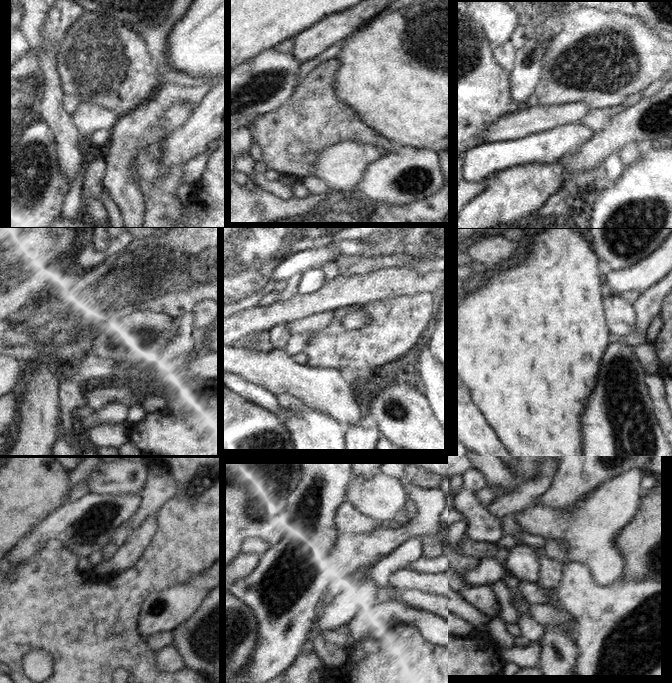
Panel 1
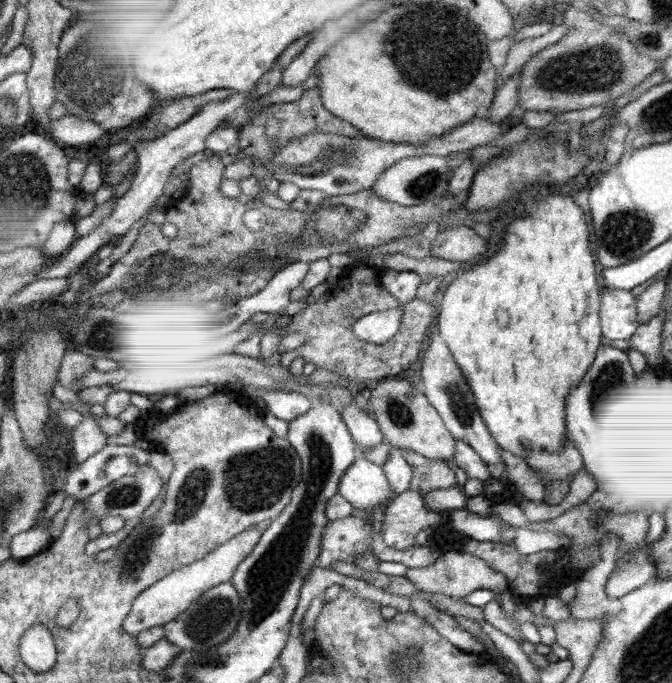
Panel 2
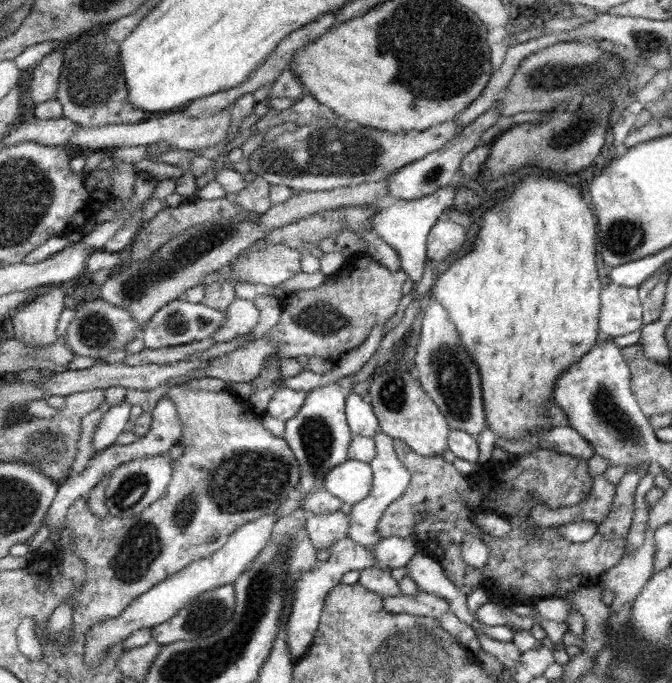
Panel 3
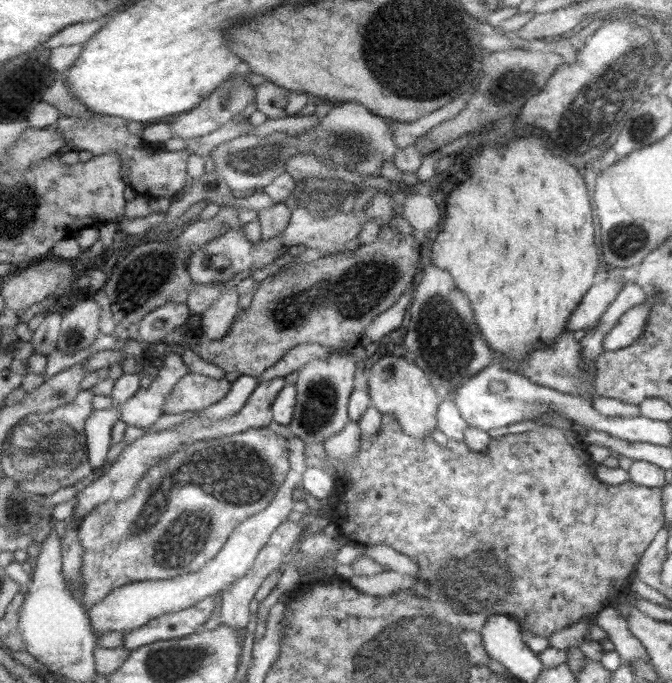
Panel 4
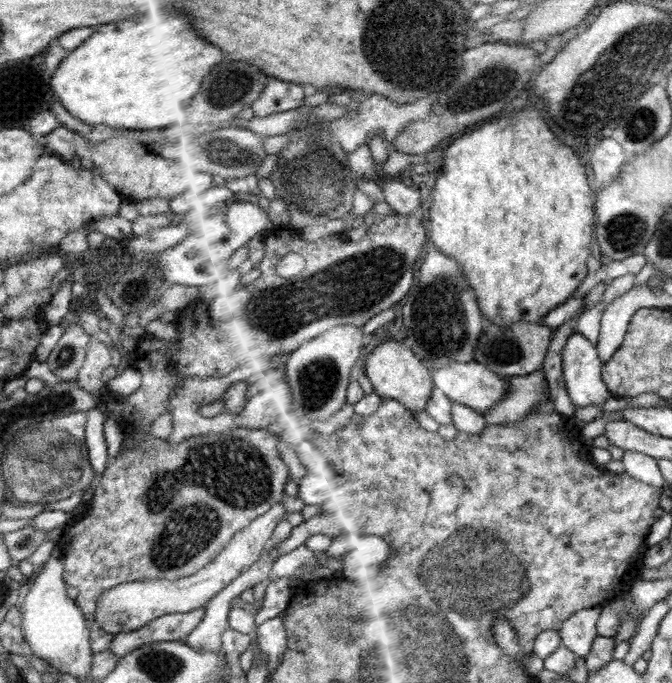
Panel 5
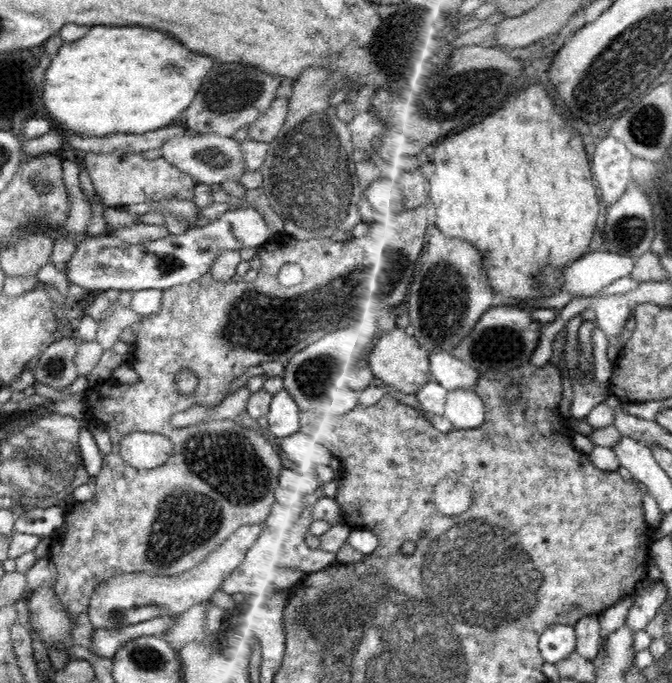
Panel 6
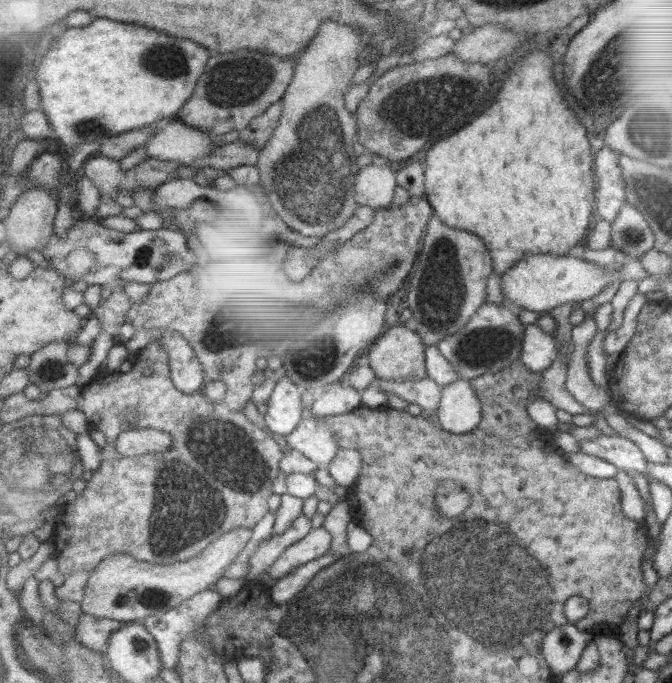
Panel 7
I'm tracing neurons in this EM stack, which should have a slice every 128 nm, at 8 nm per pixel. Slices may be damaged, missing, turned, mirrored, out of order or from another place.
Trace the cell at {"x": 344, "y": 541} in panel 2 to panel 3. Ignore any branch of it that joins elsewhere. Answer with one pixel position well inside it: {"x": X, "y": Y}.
{"x": 323, "y": 529}

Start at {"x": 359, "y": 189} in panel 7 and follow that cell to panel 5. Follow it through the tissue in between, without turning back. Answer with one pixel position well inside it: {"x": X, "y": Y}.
{"x": 403, "y": 200}

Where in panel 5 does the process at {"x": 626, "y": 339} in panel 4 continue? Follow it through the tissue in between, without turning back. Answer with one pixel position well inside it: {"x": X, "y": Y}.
{"x": 614, "y": 319}

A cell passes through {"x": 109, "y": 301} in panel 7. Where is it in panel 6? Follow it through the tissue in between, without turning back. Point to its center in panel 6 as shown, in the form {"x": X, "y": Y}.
{"x": 116, "y": 319}

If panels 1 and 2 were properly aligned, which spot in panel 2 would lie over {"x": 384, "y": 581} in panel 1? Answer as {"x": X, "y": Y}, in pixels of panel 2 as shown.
{"x": 386, "y": 576}

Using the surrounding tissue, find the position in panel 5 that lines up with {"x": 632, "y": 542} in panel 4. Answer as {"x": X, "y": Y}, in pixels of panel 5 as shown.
{"x": 630, "y": 537}

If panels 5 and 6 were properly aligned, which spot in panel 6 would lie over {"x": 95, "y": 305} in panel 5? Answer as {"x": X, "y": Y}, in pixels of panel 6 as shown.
{"x": 91, "y": 305}

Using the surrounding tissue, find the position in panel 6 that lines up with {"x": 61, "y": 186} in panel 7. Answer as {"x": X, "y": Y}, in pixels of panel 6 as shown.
{"x": 59, "y": 191}

